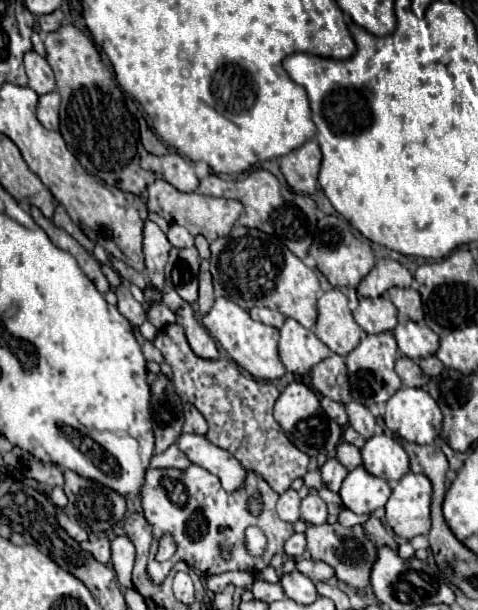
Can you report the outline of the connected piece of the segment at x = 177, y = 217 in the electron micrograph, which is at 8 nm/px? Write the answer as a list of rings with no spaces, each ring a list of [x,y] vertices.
[[[156,180],[154,184],[148,186],[146,190],[146,206],[150,212],[156,212],[158,216],[166,218],[168,222],[176,222],[180,226],[186,226],[190,230],[192,236],[202,234],[208,242],[220,238],[220,236],[228,236],[234,222],[238,220],[240,212],[242,212],[242,204],[238,200],[226,200],[226,198],[212,198],[212,196],[202,196],[202,194],[184,194],[180,190],[176,190],[172,184],[168,184],[166,180]]]

